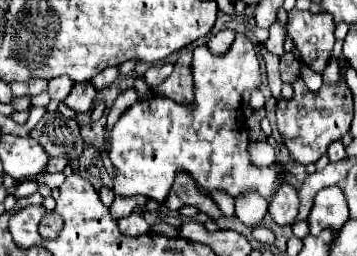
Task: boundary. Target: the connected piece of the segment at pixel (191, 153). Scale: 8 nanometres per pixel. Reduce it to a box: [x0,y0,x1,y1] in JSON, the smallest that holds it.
[105,34,279,202]

